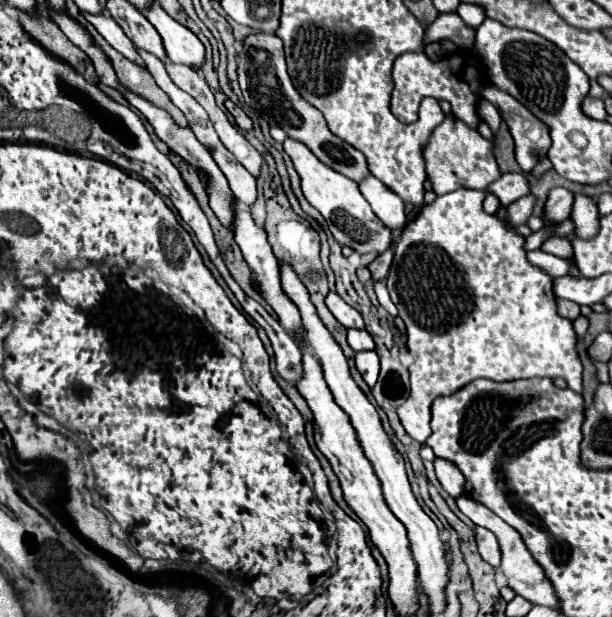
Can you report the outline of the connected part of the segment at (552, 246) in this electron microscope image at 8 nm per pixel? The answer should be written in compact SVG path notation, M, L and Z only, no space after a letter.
M552 237L545 241L540 249L564 259L573 257L573 248L567 238Z

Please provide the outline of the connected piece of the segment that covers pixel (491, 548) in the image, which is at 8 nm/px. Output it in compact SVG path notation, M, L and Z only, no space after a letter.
M476 526L476 544L478 544L478 552L494 568L500 566L501 552L496 540L496 536L492 536L492 532Z

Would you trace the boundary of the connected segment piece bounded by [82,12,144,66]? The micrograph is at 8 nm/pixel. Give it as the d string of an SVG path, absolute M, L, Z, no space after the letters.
M82 12L82 16L104 36L104 40L114 48L118 50L122 56L126 56L130 62L138 64L138 66L144 66L144 62L140 60L132 40L124 34L124 30L106 14L88 14L88 12Z

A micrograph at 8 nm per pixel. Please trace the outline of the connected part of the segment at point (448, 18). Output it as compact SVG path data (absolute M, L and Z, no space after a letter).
M456 12L440 14L424 30L424 44L438 42L438 40L452 40L458 48L472 48L474 46L474 30L470 26L466 26Z

